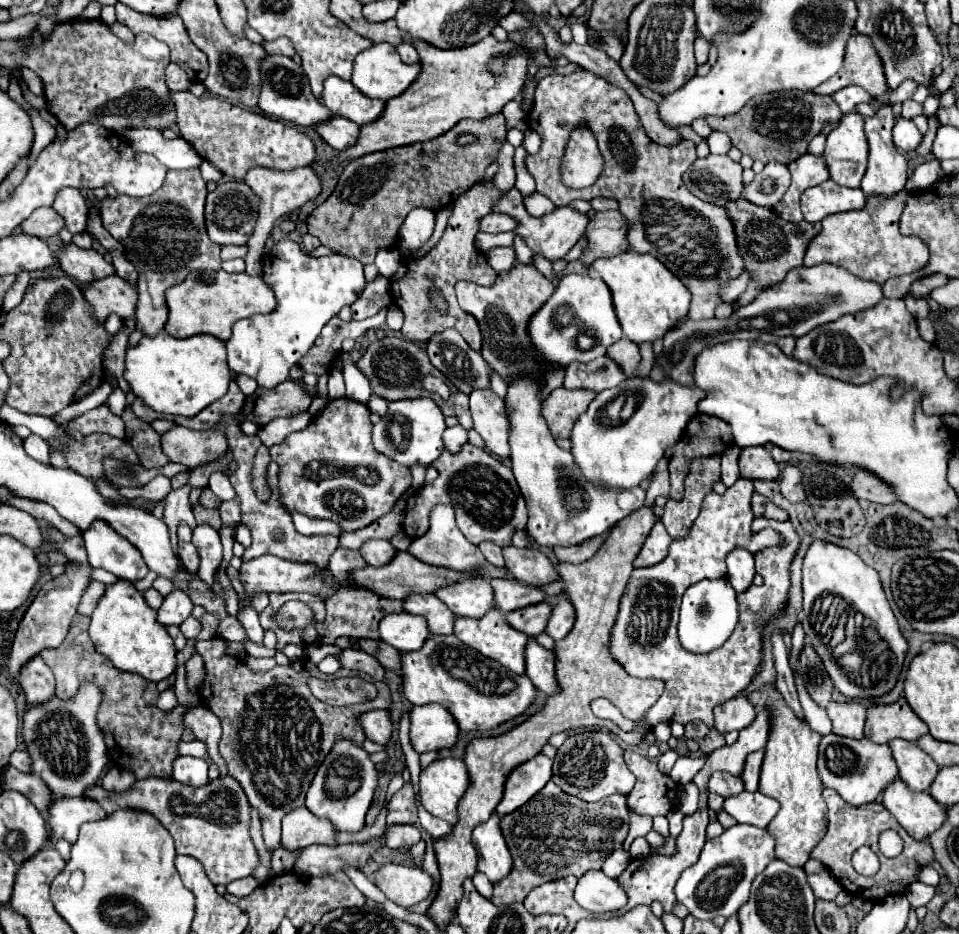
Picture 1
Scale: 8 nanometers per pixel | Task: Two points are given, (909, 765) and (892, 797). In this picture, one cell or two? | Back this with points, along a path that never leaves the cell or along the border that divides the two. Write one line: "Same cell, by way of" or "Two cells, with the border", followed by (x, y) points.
Two cells, with the border (898, 778), (904, 781), (904, 783), (914, 791), (920, 792), (928, 790)

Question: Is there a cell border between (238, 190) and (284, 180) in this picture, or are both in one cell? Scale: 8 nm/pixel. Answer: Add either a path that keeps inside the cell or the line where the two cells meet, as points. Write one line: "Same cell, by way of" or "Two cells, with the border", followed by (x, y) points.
Two cells, with the border (244, 180), (249, 185), (249, 188), (252, 188), (252, 191), (261, 199), (259, 218), (257, 218), (254, 232), (247, 245)

